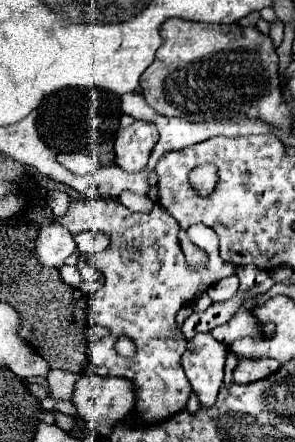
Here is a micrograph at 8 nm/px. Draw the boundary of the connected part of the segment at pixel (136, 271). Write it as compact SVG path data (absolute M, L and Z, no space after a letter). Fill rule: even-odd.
M98 199L98 201L74 201L70 203L68 215L58 219L60 225L64 225L70 233L82 233L88 229L100 229L110 235L110 247L102 251L100 255L90 255L88 259L92 261L94 267L98 267L104 275L104 287L94 295L94 323L110 327L110 335L106 339L100 339L92 347L92 357L88 365L90 375L100 375L100 377L122 377L128 379L134 385L136 393L136 403L132 409L134 423L138 425L156 425L156 421L166 421L166 417L174 417L174 413L180 413L186 409L186 403L190 399L190 383L184 375L184 369L180 365L180 357L186 349L186 339L180 329L176 329L176 313L180 307L188 305L196 293L206 291L210 285L216 281L230 277L236 273L234 265L226 265L218 253L206 253L206 261L198 271L188 271L188 263L184 259L184 253L178 243L178 221L162 209L160 203L154 205L152 213L134 213L124 209L124 205L118 199ZM118 337L128 337L136 345L136 355L132 359L124 359L114 351L114 343Z

